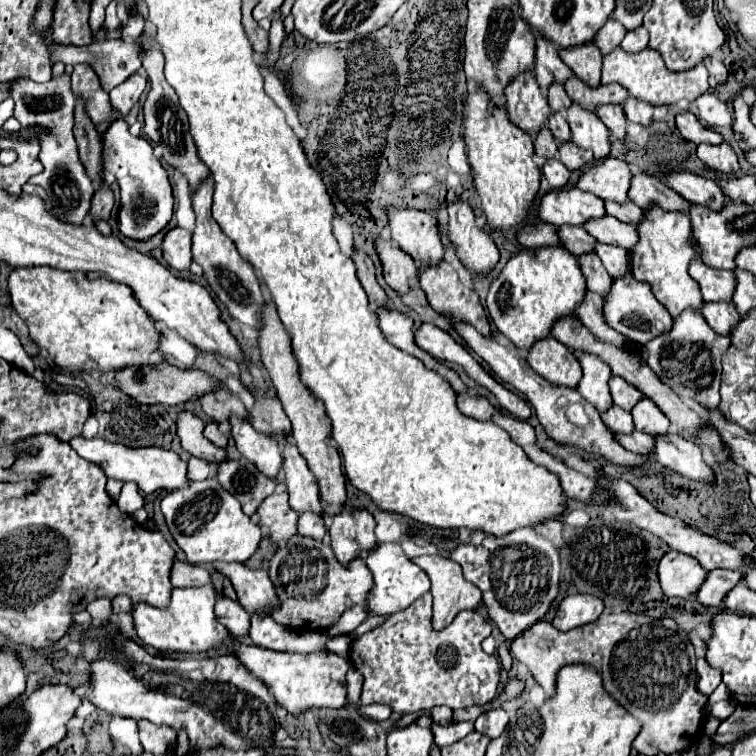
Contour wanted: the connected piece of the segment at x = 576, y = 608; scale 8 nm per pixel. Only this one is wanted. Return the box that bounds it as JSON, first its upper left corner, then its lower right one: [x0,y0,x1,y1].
[552,594,604,632]

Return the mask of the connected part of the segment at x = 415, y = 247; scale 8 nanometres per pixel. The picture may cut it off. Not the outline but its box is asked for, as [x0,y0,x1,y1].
[388,206,444,262]

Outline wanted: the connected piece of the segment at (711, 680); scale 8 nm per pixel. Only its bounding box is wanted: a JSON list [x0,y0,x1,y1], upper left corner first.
[696,658,722,696]

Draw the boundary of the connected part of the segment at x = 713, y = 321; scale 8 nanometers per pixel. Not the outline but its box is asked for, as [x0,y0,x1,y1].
[700,302,740,334]

